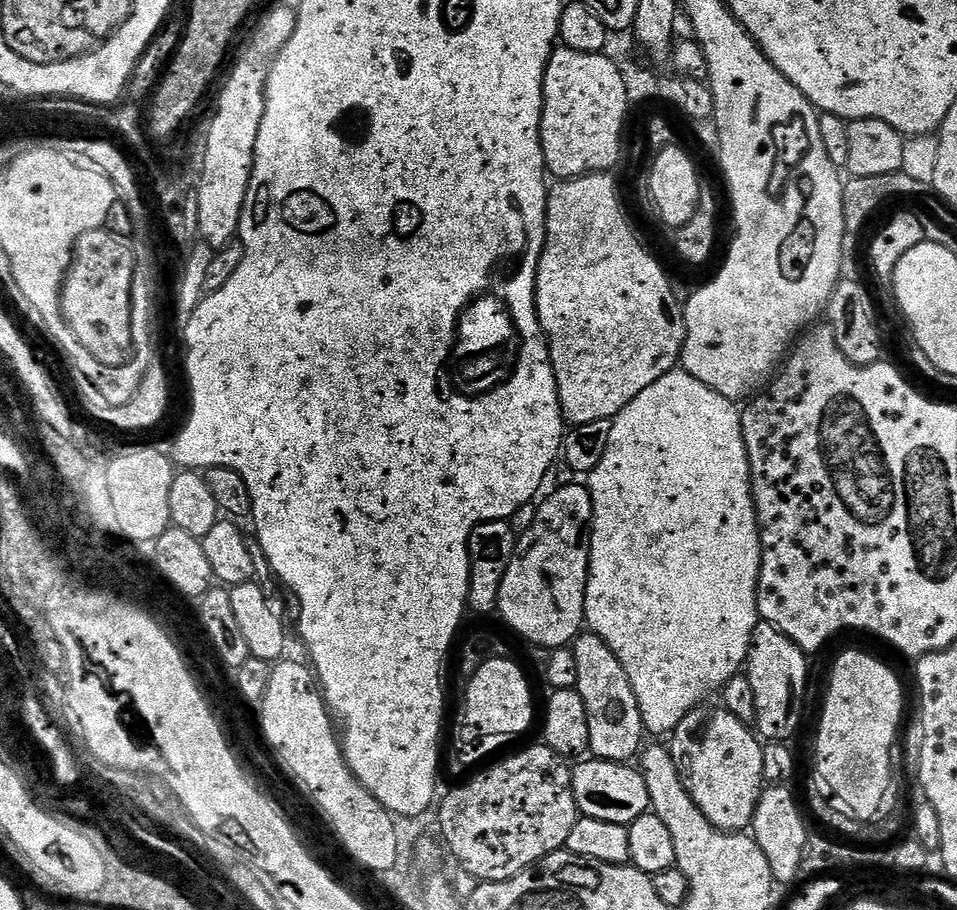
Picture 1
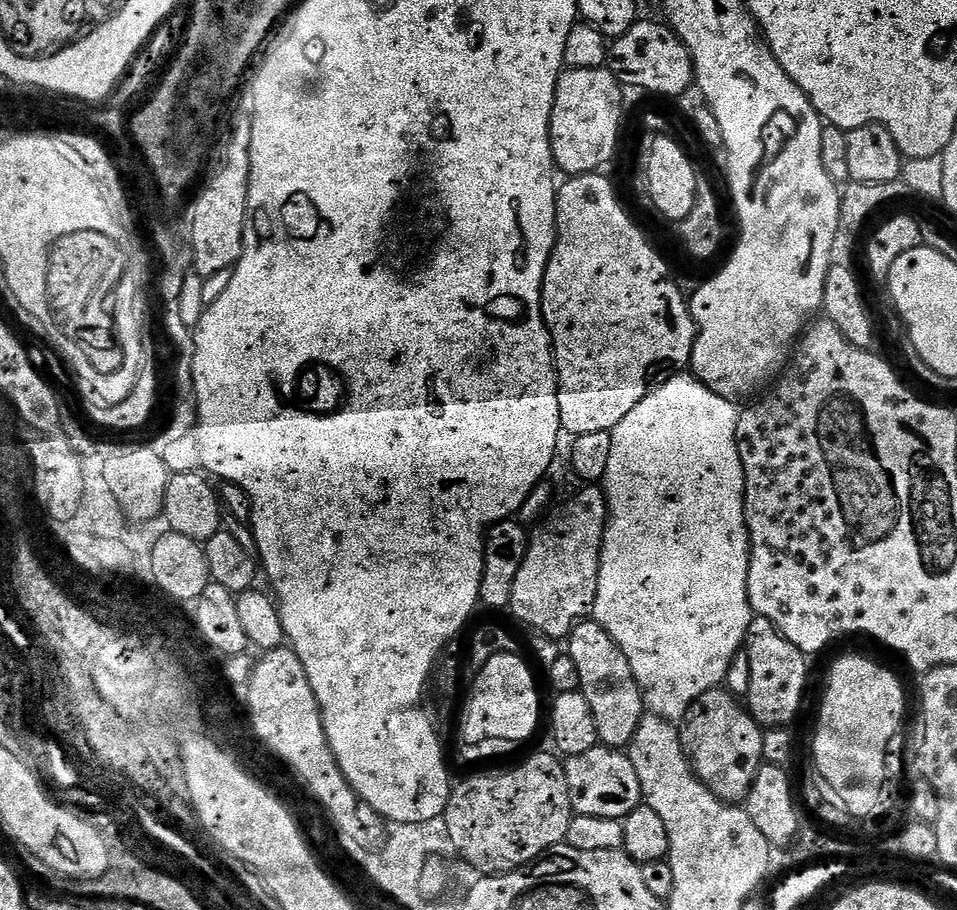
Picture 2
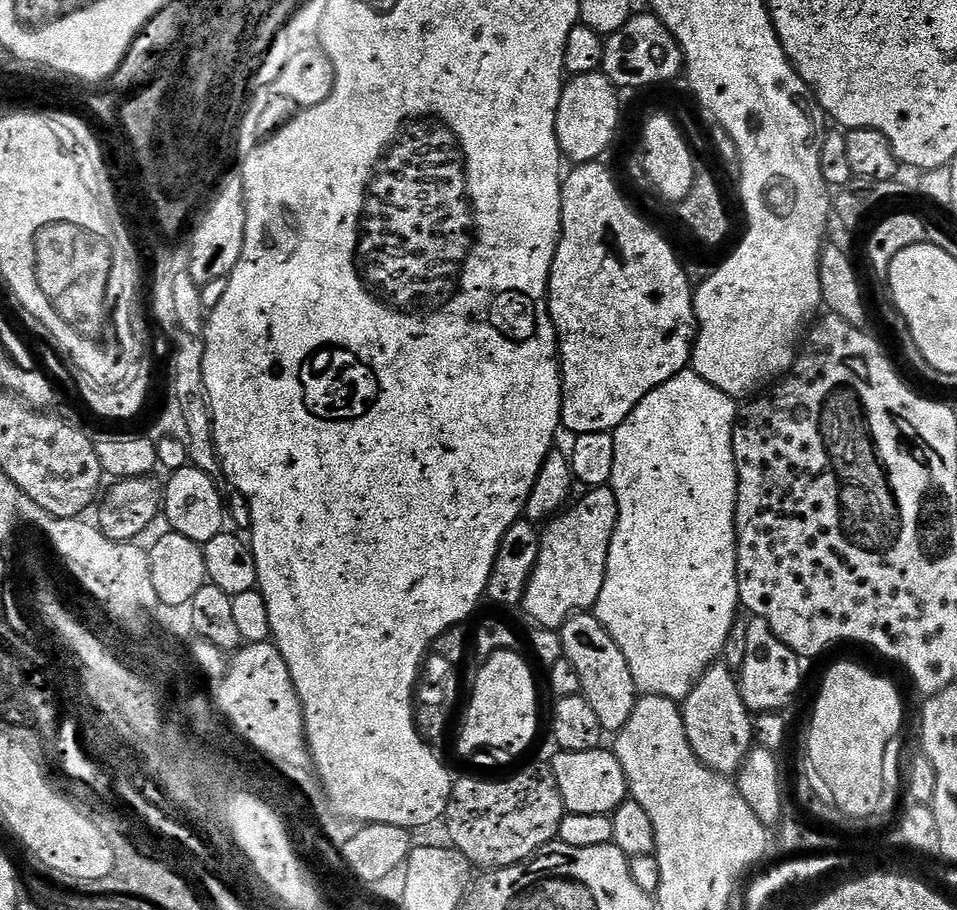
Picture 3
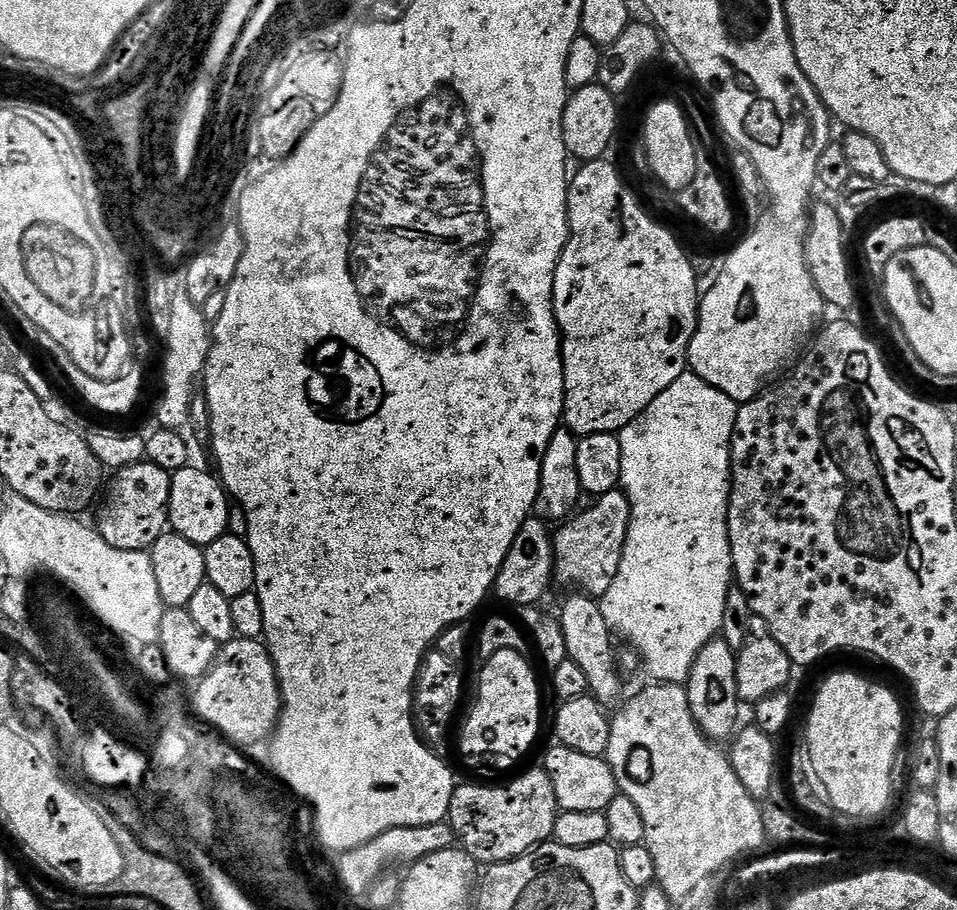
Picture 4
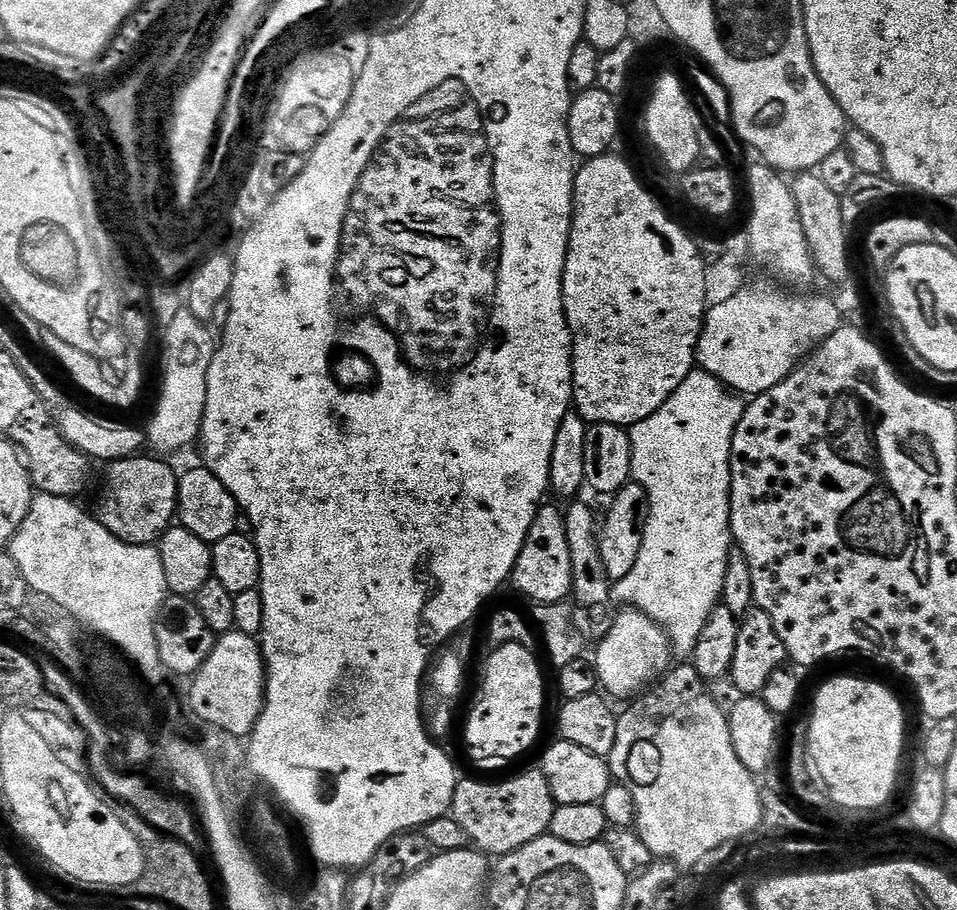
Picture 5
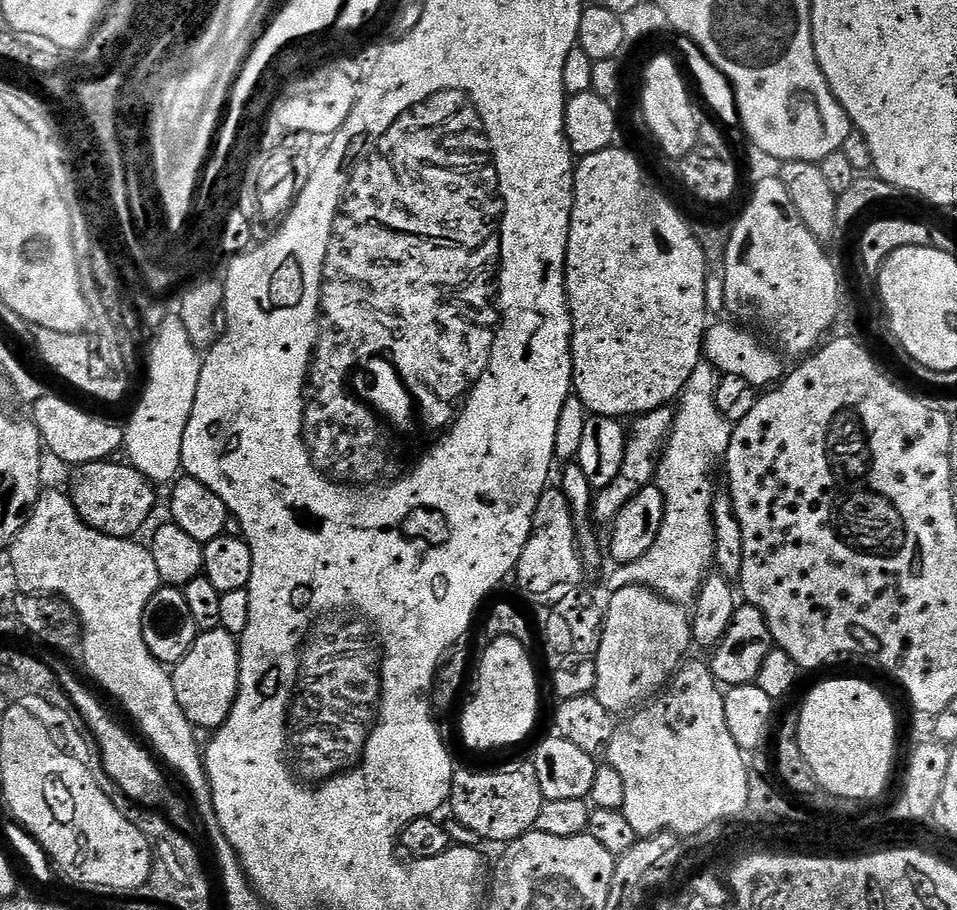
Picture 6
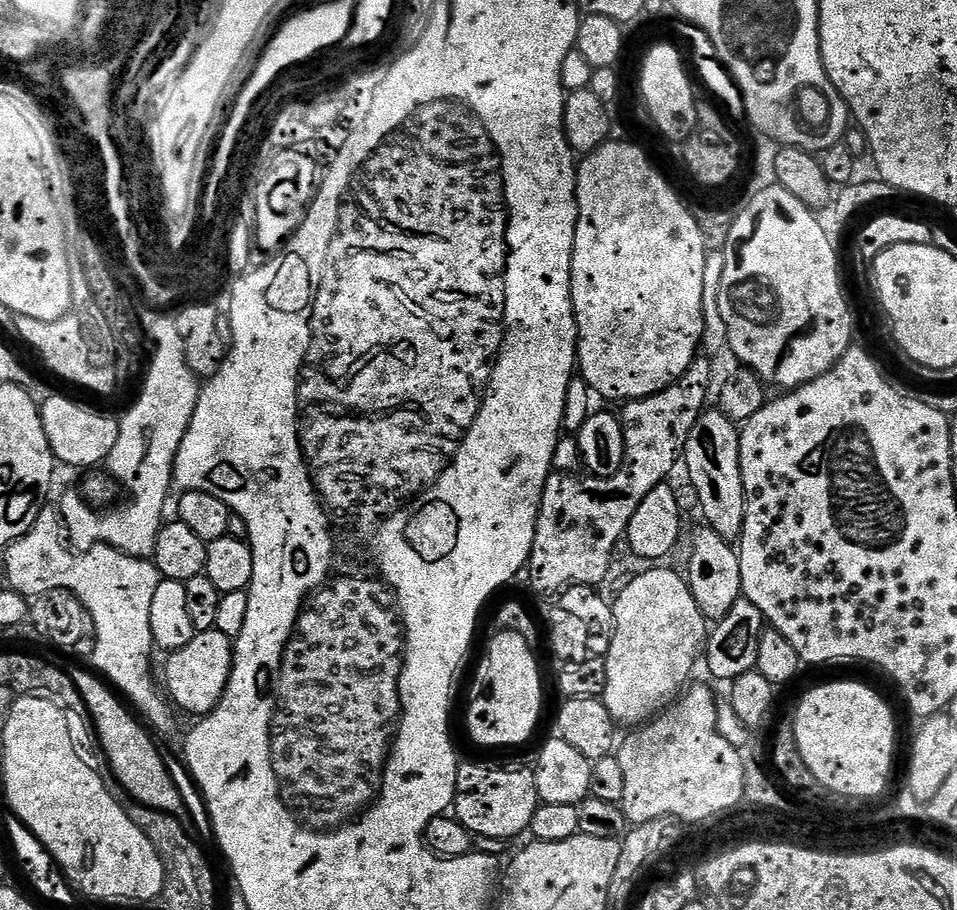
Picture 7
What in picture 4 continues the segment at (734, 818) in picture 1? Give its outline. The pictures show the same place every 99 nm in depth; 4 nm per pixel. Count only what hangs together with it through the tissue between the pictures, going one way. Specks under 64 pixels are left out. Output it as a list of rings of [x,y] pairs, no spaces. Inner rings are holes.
[[[714,639],[706,646],[702,646],[686,681],[690,710],[705,736],[716,742],[724,742],[720,741],[724,739],[727,741],[738,728],[736,719],[740,716],[742,701],[738,694],[736,658],[737,653],[732,652],[724,639]]]

